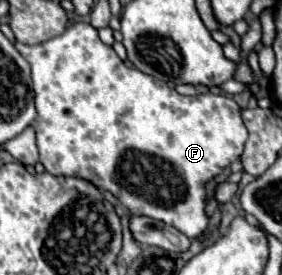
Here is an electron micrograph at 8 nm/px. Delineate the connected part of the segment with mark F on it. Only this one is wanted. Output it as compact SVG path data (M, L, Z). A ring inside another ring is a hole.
M84 22L72 24L60 36L56 36L56 38L44 42L44 44L38 44L38 46L26 46L26 44L16 42L16 50L32 66L32 82L34 82L36 110L38 110L38 116L32 122L32 128L36 130L36 144L38 144L38 152L40 152L40 162L50 174L54 174L54 176L74 176L74 178L88 180L94 186L98 186L100 190L112 192L130 214L150 216L154 220L162 220L162 222L174 226L176 230L180 230L182 234L186 234L188 238L196 238L208 228L208 216L204 214L204 204L206 204L206 188L204 188L204 184L206 184L206 180L210 180L216 174L220 174L234 160L238 160L240 154L242 154L242 146L246 142L246 126L242 126L240 106L230 96L212 94L212 92L198 94L198 96L180 96L174 88L170 88L162 80L156 80L154 76L142 74L136 68L126 68L124 62L114 52L114 48L106 46L98 38L98 32L90 24L84 24Z

